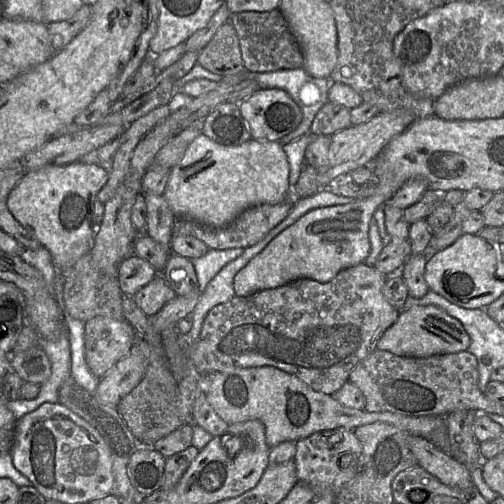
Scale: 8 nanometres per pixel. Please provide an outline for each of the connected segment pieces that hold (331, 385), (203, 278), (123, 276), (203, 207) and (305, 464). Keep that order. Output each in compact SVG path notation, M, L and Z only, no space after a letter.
M361 263L339 271L326 283L301 278L249 296L234 296L209 311L199 338L190 342L187 357L191 368L198 377L208 378L228 369L273 366L298 377L317 392L333 395L348 381L355 366L377 349L379 339L399 316L400 311L383 294L387 279L374 266Z
M209 248L204 256L192 259L200 292L202 293L205 290L209 282L221 271L222 268L237 259L243 251L243 248L225 250Z
M135 254L124 259L117 271L119 287L129 297L133 297L157 275L160 274L149 262Z
M201 133L171 169L163 196L176 217L225 227L250 207L290 199L289 175L289 161L280 142L250 139L237 146L225 146Z
M337 428L296 441L293 461L299 482L307 483L313 489L331 490L337 497L338 491L356 474L361 456L362 445L353 430Z

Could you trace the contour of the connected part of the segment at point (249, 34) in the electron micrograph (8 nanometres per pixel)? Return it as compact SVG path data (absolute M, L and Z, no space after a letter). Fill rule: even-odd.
M278 9L265 12L244 11L231 14L245 70L251 73L303 68L303 54L284 16Z

